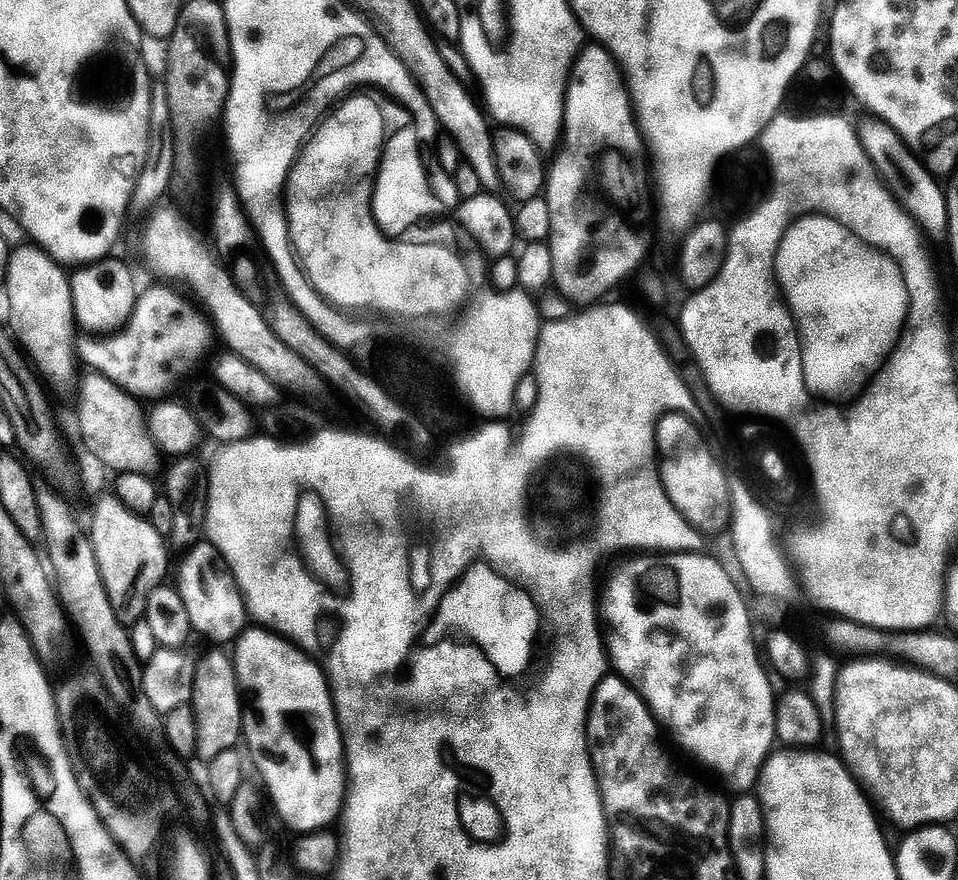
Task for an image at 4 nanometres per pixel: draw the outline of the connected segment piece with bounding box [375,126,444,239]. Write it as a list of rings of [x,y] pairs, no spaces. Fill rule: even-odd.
[[[408,126],[396,133],[396,131],[385,141],[383,154],[380,156],[379,170],[376,172],[376,186],[382,186],[386,164],[388,178],[386,178],[386,200],[394,200],[400,206],[404,206],[404,212],[380,212],[375,214],[375,222],[380,230],[392,239],[401,239],[406,236],[412,228],[420,222],[432,218],[435,219],[443,213],[441,203],[436,200],[433,188],[430,186],[428,169],[425,159],[422,160],[422,141],[416,133],[415,127]]]

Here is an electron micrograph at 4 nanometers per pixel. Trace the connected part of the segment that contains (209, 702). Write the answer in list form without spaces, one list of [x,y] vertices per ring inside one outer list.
[[[212,650],[202,655],[196,662],[192,709],[198,722],[198,746],[196,756],[211,762],[218,754],[237,747],[241,743],[244,731],[244,705],[240,683],[236,677],[236,661],[224,650]]]

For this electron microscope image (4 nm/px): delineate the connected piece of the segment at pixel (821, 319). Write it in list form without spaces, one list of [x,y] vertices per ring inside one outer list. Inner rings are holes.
[[[840,212],[833,219],[800,217],[782,238],[776,255],[778,292],[798,329],[804,381],[813,397],[824,402],[831,402],[835,396],[852,396],[864,384],[864,376],[888,352],[888,344],[896,340],[900,320],[904,320],[900,272],[892,268],[892,260],[872,252],[876,240],[860,244],[852,232],[844,232],[840,220],[844,220]],[[804,232],[809,232],[812,240],[800,240]]]

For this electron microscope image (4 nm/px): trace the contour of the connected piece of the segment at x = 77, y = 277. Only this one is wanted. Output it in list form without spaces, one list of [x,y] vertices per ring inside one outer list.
[[[116,259],[85,264],[71,273],[76,322],[85,333],[115,334],[132,319],[138,299],[138,287],[136,288],[136,280],[132,277],[131,270]]]

